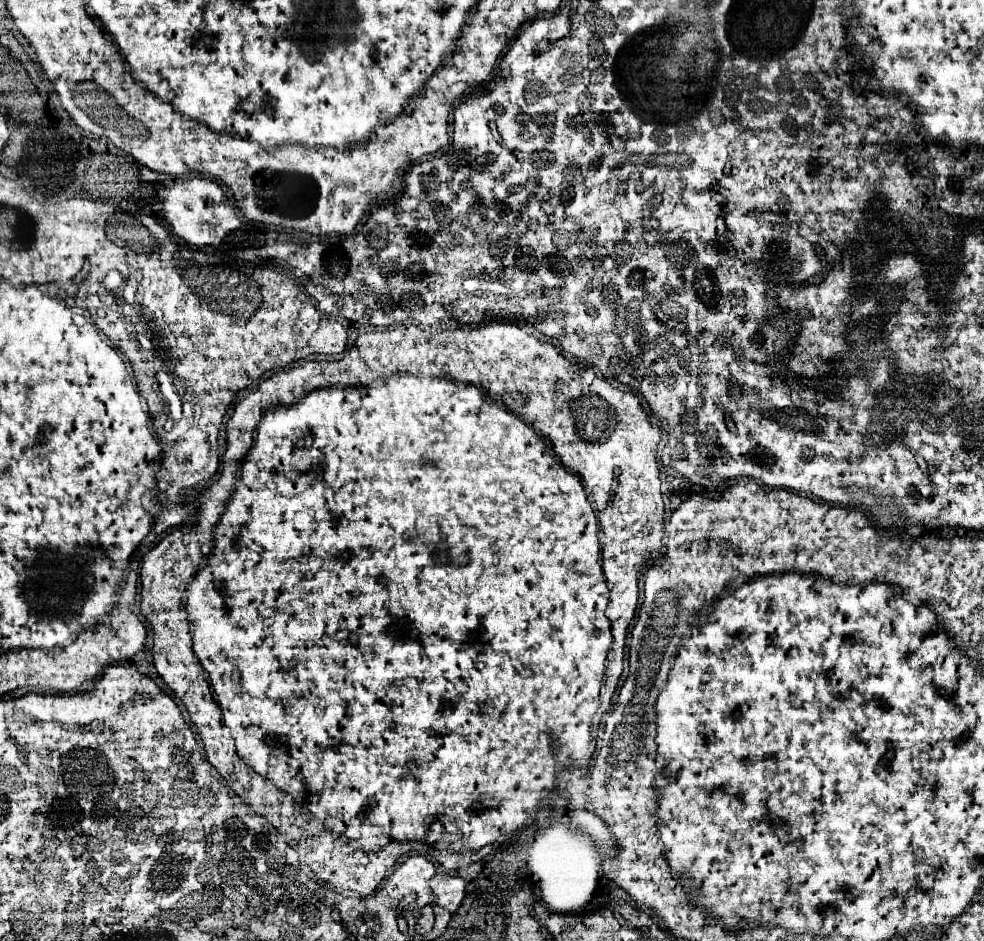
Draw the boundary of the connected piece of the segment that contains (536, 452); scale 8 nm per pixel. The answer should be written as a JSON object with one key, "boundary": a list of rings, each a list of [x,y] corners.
{"boundary":[[[492,323],[490,327],[456,327],[444,331],[424,331],[416,325],[400,325],[390,331],[362,333],[356,339],[354,347],[340,353],[334,361],[306,361],[298,367],[266,379],[256,391],[252,391],[234,407],[234,413],[226,425],[226,451],[222,455],[224,465],[220,479],[214,481],[212,487],[198,493],[200,503],[194,501],[194,521],[188,521],[188,525],[184,525],[182,529],[166,535],[142,559],[140,613],[152,627],[154,642],[151,650],[143,649],[128,664],[111,667],[134,667],[142,675],[154,679],[158,687],[164,689],[168,695],[172,695],[184,719],[188,719],[188,723],[192,725],[192,733],[202,737],[202,745],[210,765],[226,779],[232,791],[238,793],[238,797],[246,805],[254,807],[254,813],[264,815],[268,821],[268,813],[278,811],[284,791],[294,797],[298,805],[320,819],[328,831],[356,841],[364,851],[374,851],[376,847],[386,847],[400,841],[424,841],[428,819],[440,815],[450,817],[450,821],[460,829],[462,851],[476,851],[488,843],[494,843],[500,835],[518,829],[528,817],[532,817],[532,813],[534,817],[540,801],[554,789],[554,781],[562,767],[570,763],[577,764],[578,761],[584,765],[588,763],[587,759],[594,751],[588,750],[592,741],[590,725],[600,724],[602,715],[611,710],[613,694],[622,675],[622,657],[626,643],[626,654],[630,657],[630,629],[636,623],[638,611],[644,603],[644,593],[640,593],[640,576],[642,575],[644,582],[646,571],[664,555],[666,523],[674,509],[685,501],[679,492],[692,492],[688,490],[691,488],[685,480],[679,480],[685,479],[683,476],[673,471],[664,473],[666,468],[659,468],[656,447],[660,441],[660,427],[650,421],[636,393],[620,391],[618,387],[620,385],[616,385],[614,379],[602,377],[588,363],[584,365],[580,361],[562,357],[554,345],[540,341],[528,329],[502,323]]]}

